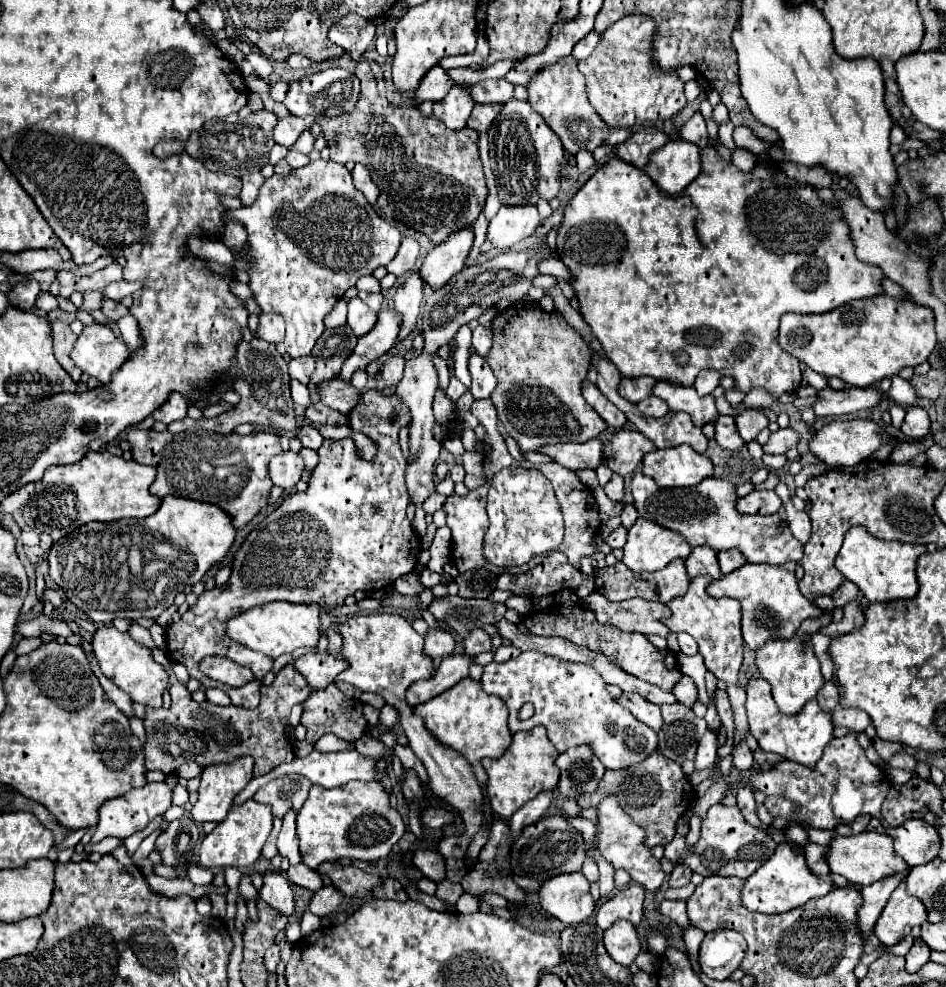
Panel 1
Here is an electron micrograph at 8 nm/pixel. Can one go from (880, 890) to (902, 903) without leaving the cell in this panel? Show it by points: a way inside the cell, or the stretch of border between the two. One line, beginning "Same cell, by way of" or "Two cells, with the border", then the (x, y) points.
Two cells, with the border (873, 932), (875, 923), (883, 907), (887, 904), (889, 897), (904, 882)

